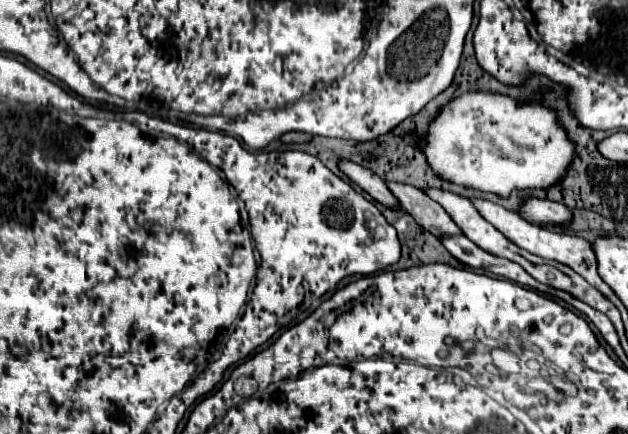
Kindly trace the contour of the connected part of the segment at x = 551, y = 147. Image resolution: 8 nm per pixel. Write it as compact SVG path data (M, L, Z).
M467 92L465 96L453 100L453 104L447 104L437 120L431 122L427 130L427 146L423 148L423 152L427 154L427 162L435 172L439 172L439 176L455 184L471 186L475 190L495 192L503 198L509 196L513 188L527 190L557 184L575 156L573 142L567 140L565 130L557 124L557 118L549 108L543 108L541 104L519 106L507 96L487 92Z

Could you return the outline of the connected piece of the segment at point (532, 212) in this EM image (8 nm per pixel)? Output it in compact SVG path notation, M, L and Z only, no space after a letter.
M535 196L523 198L517 214L531 224L563 224L571 220L571 210L563 204L541 200Z

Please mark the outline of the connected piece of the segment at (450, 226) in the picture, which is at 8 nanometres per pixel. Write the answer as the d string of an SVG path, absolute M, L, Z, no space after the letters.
M389 184L389 190L393 192L393 196L397 196L401 208L409 212L415 218L415 222L433 236L459 234L459 228L449 218L449 214L429 196L425 196L423 190L413 188L409 184Z

